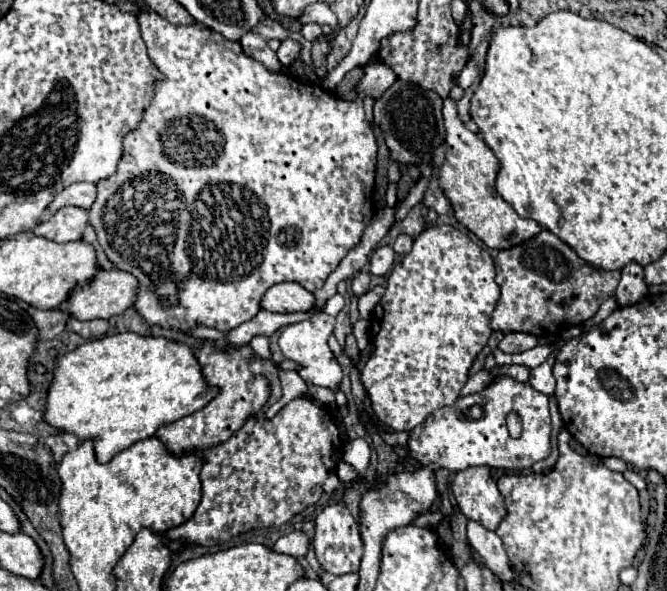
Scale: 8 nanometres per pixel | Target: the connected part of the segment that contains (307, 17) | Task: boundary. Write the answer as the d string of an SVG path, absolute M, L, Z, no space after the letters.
M317 3L317 5L307 7L307 9L303 11L303 15L299 17L299 21L301 21L301 23L309 23L309 21L313 21L313 23L319 23L319 25L325 25L325 23L327 23L327 25L333 27L333 29L339 27L337 15L331 13L331 9L329 9L325 3Z

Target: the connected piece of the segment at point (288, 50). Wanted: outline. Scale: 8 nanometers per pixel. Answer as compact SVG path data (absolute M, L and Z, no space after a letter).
M287 37L287 39L281 41L281 47L277 49L277 57L279 57L279 61L283 65L289 65L289 63L293 63L299 57L299 51L301 51L299 43L295 39Z

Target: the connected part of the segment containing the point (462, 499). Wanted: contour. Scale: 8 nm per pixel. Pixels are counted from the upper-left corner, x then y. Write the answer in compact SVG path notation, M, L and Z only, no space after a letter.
M467 467L467 469L459 471L455 475L453 493L455 493L455 499L457 499L461 511L465 513L467 519L475 519L475 521L479 521L483 527L487 527L491 531L495 531L497 525L503 521L505 503L503 503L503 497L499 493L499 489L497 489L495 479L491 477L489 467Z

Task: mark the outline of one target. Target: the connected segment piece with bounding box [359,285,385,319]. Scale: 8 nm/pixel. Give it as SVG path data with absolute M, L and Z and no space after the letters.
M377 285L377 287L369 289L365 295L361 295L361 297L359 297L359 313L361 313L361 317L363 317L363 319L369 319L369 315L371 315L371 311L373 311L373 307L379 303L379 299L383 297L383 293L385 293L385 287Z

